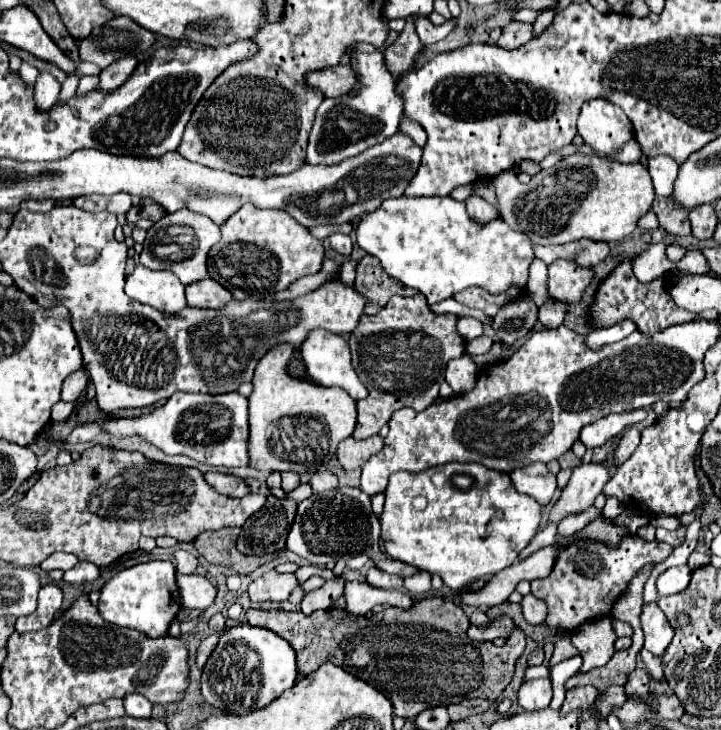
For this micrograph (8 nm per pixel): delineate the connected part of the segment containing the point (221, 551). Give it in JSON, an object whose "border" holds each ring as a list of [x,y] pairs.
{"border":[[[225,528],[217,532],[203,532],[193,544],[197,552],[215,566],[233,568],[237,574],[251,574],[257,566],[273,560],[277,554],[269,556],[243,556],[235,548],[235,540],[241,528]]]}

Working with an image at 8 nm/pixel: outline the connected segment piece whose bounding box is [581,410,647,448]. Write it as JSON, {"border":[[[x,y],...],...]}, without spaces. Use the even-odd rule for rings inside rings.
{"border":[[[635,410],[635,412],[625,412],[625,414],[611,414],[611,416],[605,416],[597,422],[591,422],[589,426],[585,426],[581,430],[581,442],[587,446],[587,448],[597,448],[605,442],[609,442],[611,438],[619,436],[629,424],[635,424],[635,422],[641,422],[645,420],[645,412],[643,410]]]}

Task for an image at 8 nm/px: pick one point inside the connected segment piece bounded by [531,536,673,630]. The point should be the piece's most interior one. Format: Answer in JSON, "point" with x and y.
{"point":[587,579]}

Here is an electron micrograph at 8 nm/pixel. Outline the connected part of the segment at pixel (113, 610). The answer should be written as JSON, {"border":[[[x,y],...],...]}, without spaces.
{"border":[[[167,560],[143,562],[117,572],[103,584],[99,598],[99,612],[107,622],[125,628],[135,628],[151,638],[167,634],[167,628],[179,608],[181,602],[175,584],[175,566]]]}

